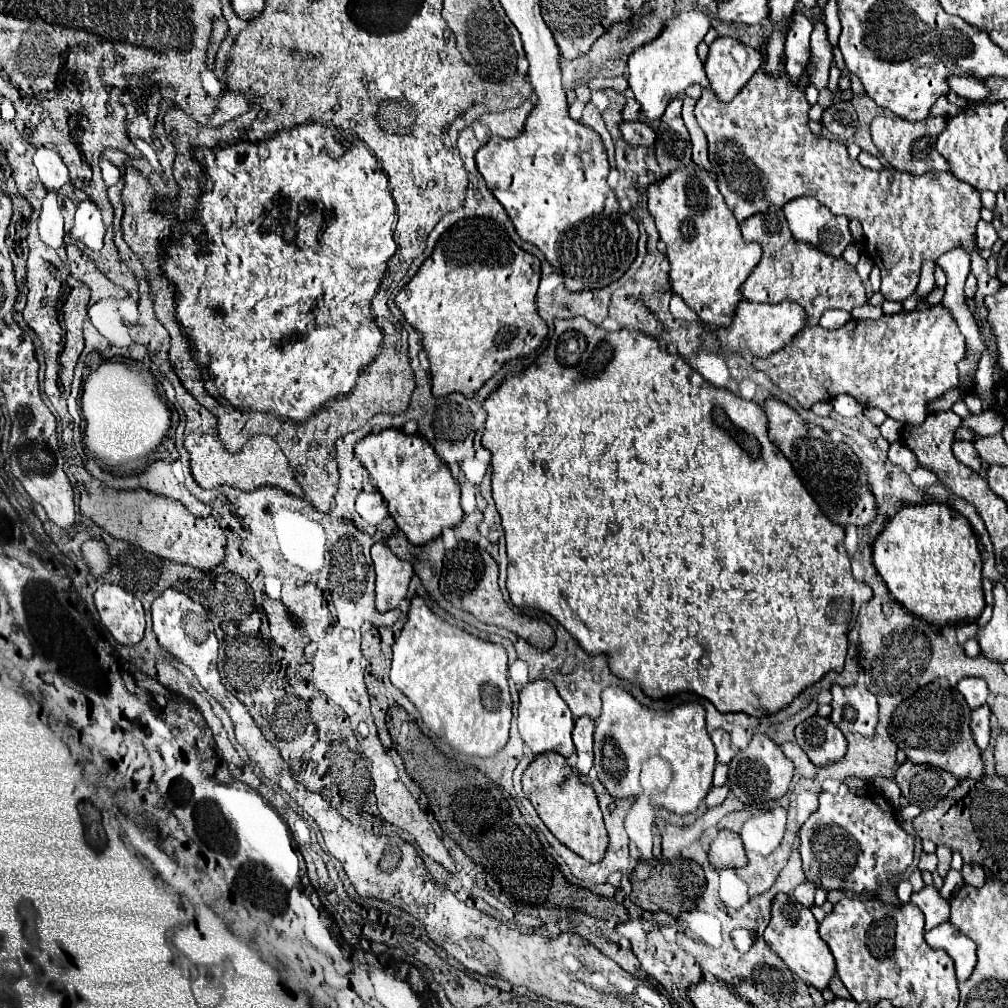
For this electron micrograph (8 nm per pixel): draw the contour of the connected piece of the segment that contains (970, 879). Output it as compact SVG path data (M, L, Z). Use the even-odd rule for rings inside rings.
M975 864L975 866L963 866L961 874L963 874L963 880L965 880L967 884L971 884L973 888L979 888L979 886L983 886L983 884L987 882L983 868L977 866L977 864Z

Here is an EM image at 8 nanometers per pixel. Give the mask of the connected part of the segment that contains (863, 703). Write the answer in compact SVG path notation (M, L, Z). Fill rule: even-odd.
M831 686L833 694L833 714L831 720L843 730L843 734L859 732L861 736L871 738L879 720L877 698L859 686Z

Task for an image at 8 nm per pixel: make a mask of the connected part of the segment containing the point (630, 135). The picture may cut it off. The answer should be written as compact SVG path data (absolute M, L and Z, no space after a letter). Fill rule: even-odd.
M635 120L635 122L621 122L619 124L621 136L625 142L629 142L631 146L643 146L643 148L651 148L655 142L655 132L647 126L647 122Z

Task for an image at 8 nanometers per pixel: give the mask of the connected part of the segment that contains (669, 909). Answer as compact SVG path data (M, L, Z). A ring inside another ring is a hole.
M675 860L675 862L657 864L657 866L653 862L651 866L637 866L635 872L631 874L631 882L633 882L631 900L637 906L641 906L651 914L667 912L673 918L679 918L683 912L693 910L697 906L697 898L701 896L707 884L703 868L693 860Z

